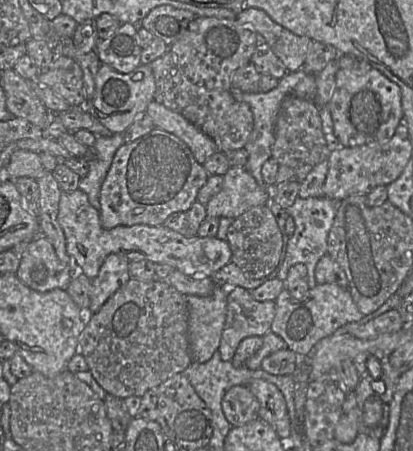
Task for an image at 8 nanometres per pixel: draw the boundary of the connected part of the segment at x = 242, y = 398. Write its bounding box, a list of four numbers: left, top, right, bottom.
[222,386,260,427]

